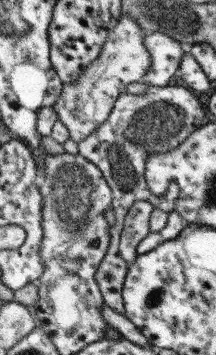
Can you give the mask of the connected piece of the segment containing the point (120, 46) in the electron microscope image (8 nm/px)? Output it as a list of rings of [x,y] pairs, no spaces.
[[[122,16],[116,28],[112,28],[108,34],[98,60],[90,63],[72,84],[63,84],[62,93],[53,109],[69,130],[69,138],[74,142],[79,143],[96,130],[108,118],[116,99],[127,93],[127,86],[140,81],[149,70],[152,57],[151,52],[144,47],[145,33],[138,27],[136,19]]]

